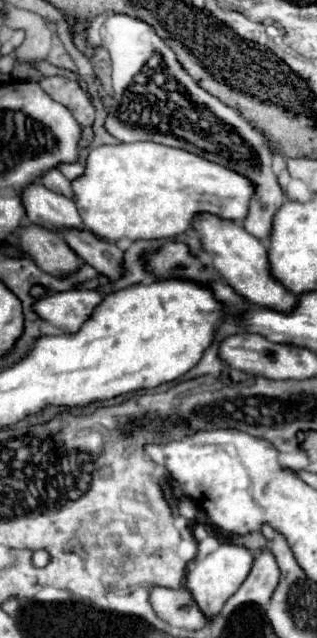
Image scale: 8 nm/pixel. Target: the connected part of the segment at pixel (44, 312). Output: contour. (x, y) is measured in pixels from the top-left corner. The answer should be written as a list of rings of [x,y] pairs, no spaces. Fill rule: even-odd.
[[[71,290],[41,298],[33,308],[45,322],[59,326],[67,334],[77,334],[101,300],[103,296],[97,290]]]

